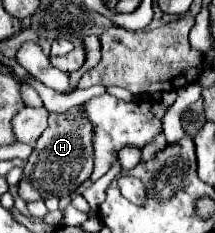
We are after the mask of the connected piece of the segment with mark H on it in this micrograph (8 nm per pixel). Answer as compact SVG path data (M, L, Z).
M75 108L65 114L49 114L49 126L39 136L33 154L23 170L23 180L19 182L19 196L25 202L45 200L51 196L61 198L63 186L79 186L93 172L93 128Z

